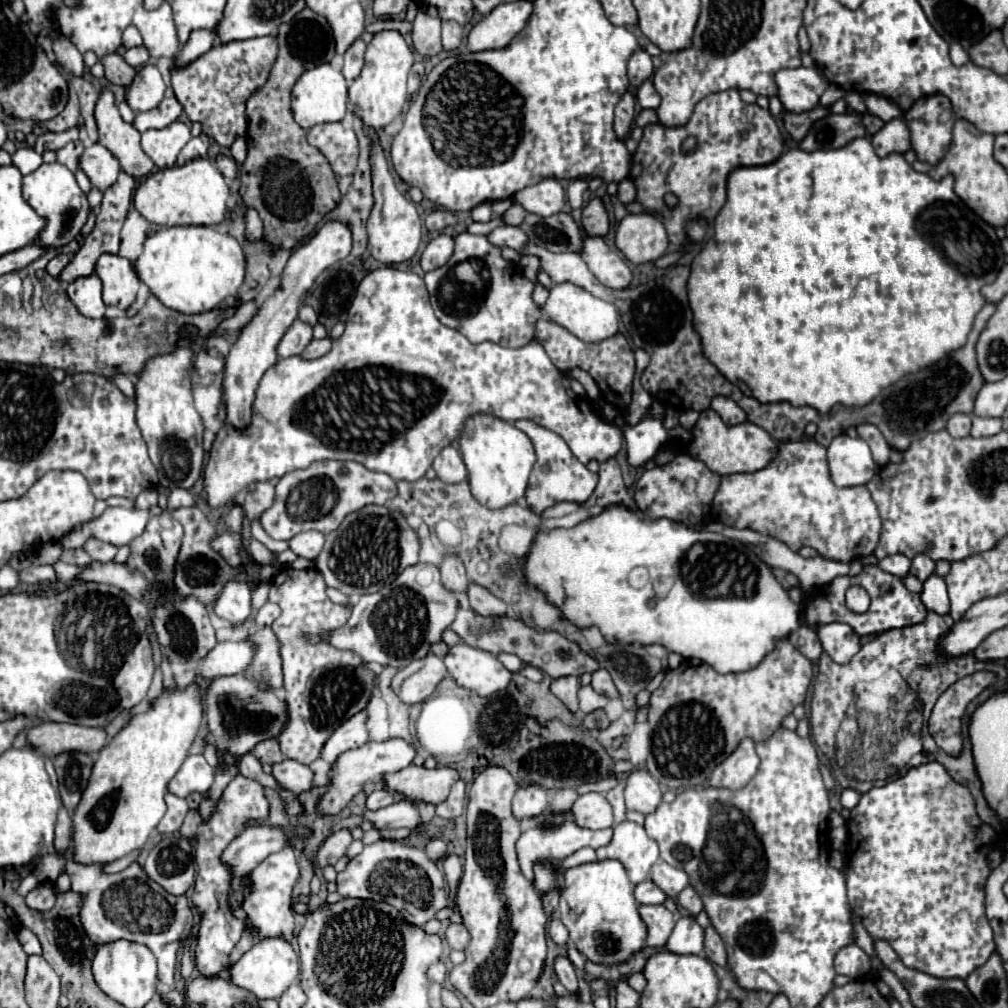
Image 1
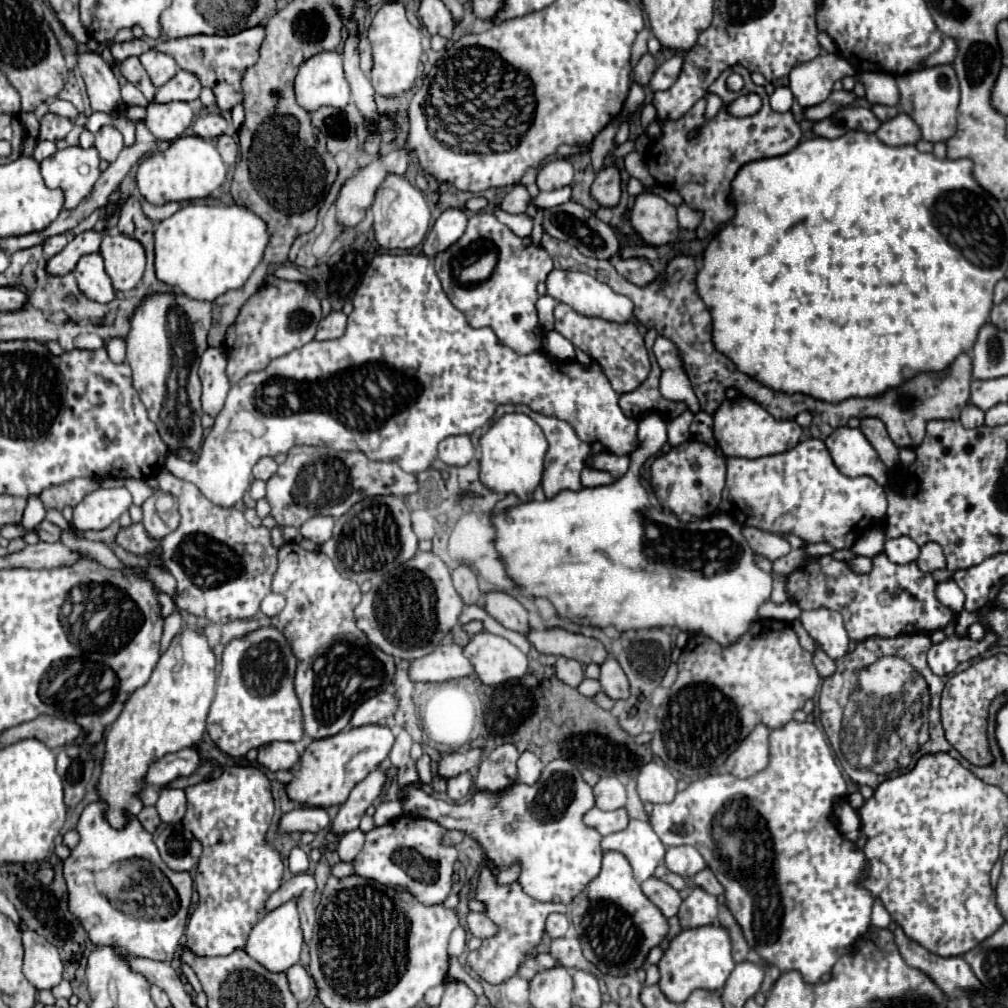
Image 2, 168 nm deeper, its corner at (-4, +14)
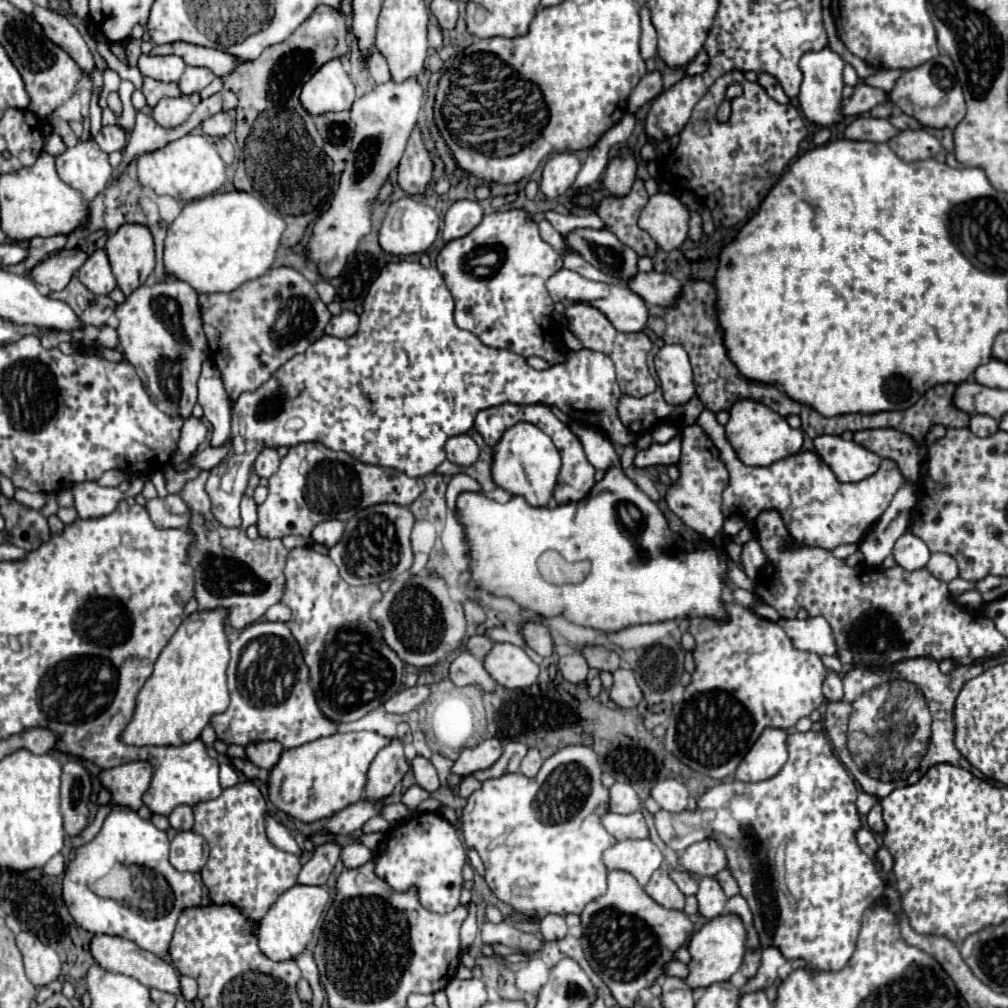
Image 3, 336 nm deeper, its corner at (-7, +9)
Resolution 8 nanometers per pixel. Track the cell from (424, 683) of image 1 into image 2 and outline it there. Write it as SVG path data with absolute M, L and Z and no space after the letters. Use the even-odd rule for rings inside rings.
M447 643L437 647L427 657L413 661L411 665L411 679L413 681L447 681L455 677L469 677L473 675L473 665L463 655L463 649L455 643Z

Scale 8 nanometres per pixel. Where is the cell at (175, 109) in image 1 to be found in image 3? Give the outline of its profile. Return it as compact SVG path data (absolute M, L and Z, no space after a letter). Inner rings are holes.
M188 66L178 82L178 88L182 92L182 96L190 96L190 94L198 94L202 88L206 88L210 82L214 80L214 74L206 68L192 68Z

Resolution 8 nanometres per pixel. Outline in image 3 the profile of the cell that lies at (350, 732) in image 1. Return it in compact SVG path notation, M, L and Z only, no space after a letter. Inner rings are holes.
M412 686L394 694L380 708L388 714L406 714L414 710L418 704L422 704L426 698L428 698L428 686Z

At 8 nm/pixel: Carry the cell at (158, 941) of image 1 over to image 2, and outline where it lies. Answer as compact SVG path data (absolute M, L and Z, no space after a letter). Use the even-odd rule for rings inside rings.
M101 799L85 807L77 825L81 841L63 861L63 877L69 891L69 909L81 921L83 929L87 929L87 935L95 945L111 945L137 957L171 961L179 949L179 939L189 917L187 911L193 897L191 875L187 871L175 873L161 861L153 835L145 831L137 817L131 817L131 821L127 821L123 829L115 829L107 825L105 813L107 803ZM125 859L131 859L131 865L137 867L129 873L129 881L125 883L129 887L123 889L121 901L115 907L95 889L93 879L95 873L107 869L115 861ZM141 861L149 863L149 871L141 869Z

